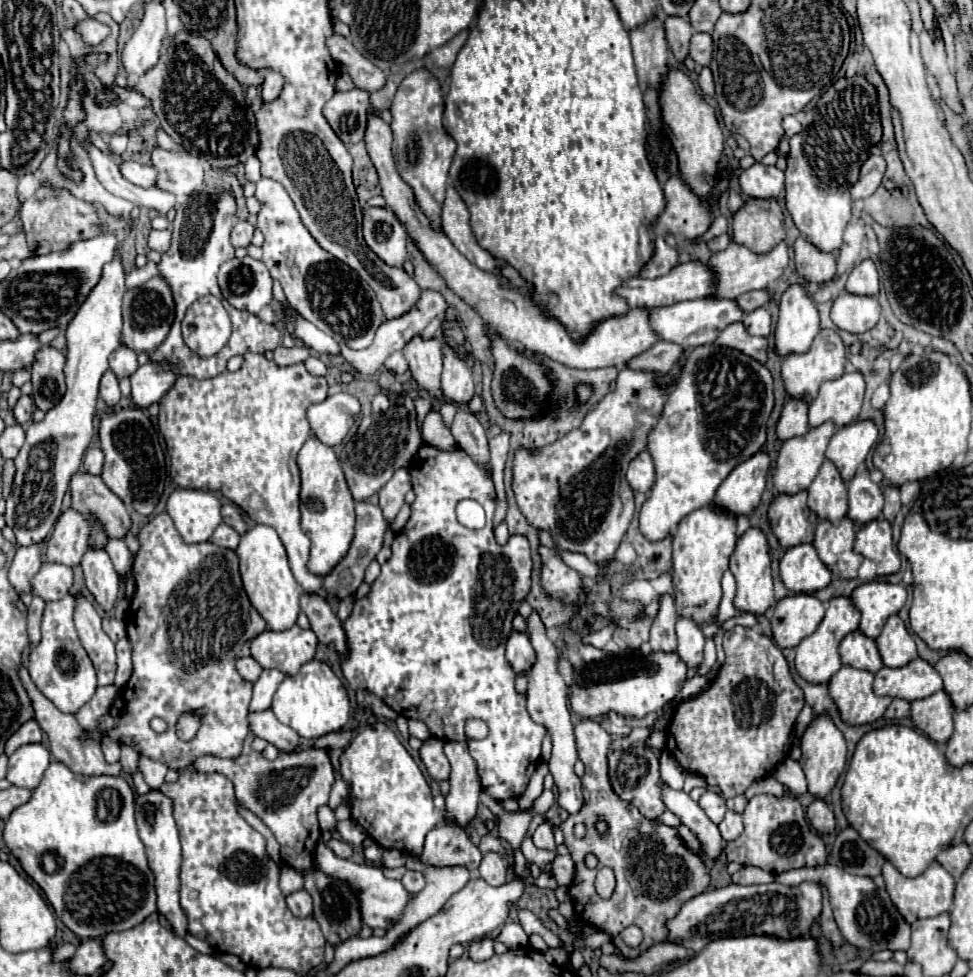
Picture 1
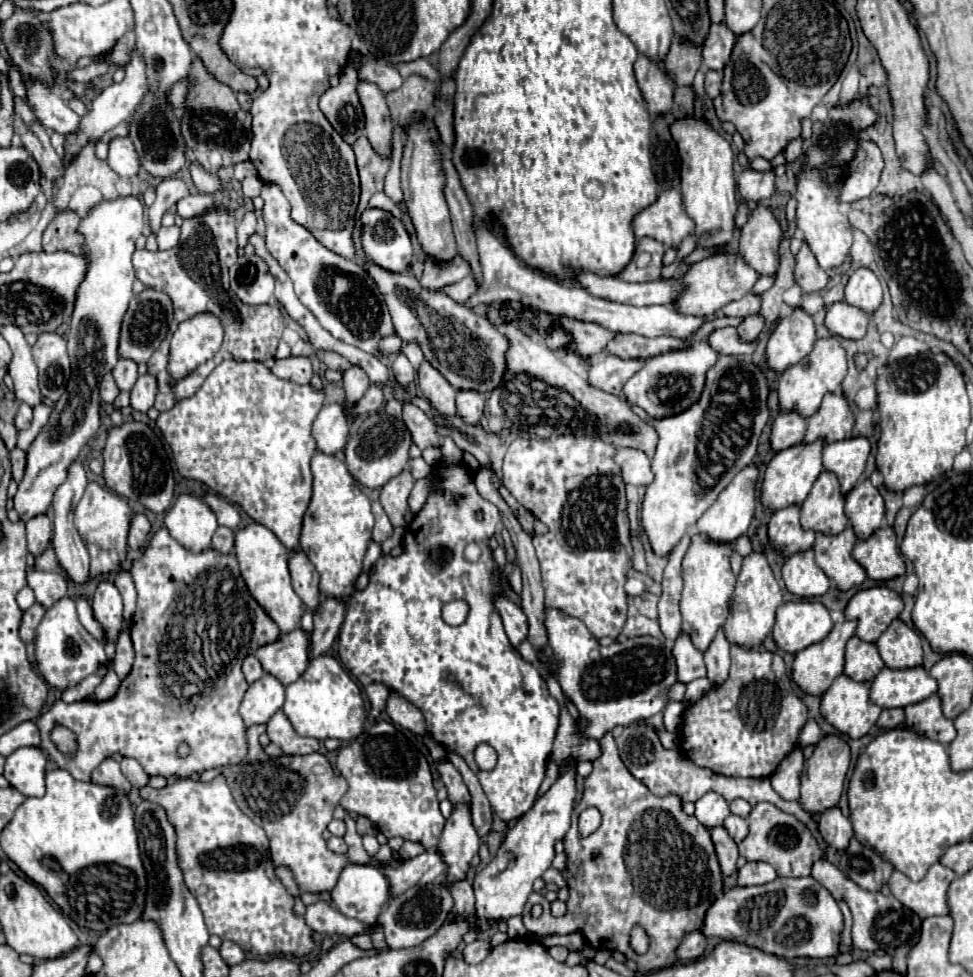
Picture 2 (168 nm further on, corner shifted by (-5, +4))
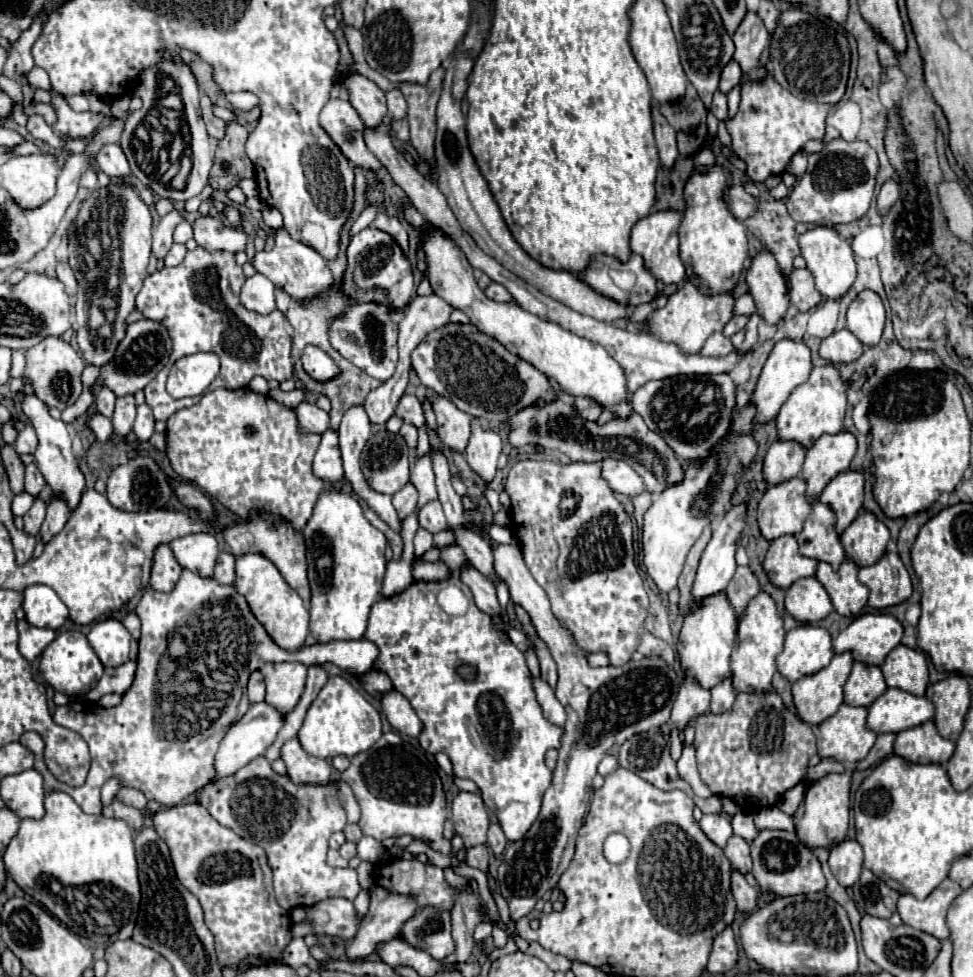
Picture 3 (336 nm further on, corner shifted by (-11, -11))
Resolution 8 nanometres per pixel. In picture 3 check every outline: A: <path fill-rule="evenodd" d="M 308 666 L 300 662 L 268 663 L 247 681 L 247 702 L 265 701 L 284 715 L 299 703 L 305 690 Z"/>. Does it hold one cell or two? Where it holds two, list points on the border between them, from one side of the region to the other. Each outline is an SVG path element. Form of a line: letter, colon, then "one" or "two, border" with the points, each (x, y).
A: two, border (260, 670), (265, 685), (264, 700)

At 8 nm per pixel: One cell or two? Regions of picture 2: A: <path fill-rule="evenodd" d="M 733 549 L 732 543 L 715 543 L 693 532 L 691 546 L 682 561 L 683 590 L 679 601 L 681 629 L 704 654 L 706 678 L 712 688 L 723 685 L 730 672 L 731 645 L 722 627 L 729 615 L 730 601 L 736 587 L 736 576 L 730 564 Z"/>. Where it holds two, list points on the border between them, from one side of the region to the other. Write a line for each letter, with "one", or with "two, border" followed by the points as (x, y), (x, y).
A: two, border (721, 627), (707, 646), (704, 654)

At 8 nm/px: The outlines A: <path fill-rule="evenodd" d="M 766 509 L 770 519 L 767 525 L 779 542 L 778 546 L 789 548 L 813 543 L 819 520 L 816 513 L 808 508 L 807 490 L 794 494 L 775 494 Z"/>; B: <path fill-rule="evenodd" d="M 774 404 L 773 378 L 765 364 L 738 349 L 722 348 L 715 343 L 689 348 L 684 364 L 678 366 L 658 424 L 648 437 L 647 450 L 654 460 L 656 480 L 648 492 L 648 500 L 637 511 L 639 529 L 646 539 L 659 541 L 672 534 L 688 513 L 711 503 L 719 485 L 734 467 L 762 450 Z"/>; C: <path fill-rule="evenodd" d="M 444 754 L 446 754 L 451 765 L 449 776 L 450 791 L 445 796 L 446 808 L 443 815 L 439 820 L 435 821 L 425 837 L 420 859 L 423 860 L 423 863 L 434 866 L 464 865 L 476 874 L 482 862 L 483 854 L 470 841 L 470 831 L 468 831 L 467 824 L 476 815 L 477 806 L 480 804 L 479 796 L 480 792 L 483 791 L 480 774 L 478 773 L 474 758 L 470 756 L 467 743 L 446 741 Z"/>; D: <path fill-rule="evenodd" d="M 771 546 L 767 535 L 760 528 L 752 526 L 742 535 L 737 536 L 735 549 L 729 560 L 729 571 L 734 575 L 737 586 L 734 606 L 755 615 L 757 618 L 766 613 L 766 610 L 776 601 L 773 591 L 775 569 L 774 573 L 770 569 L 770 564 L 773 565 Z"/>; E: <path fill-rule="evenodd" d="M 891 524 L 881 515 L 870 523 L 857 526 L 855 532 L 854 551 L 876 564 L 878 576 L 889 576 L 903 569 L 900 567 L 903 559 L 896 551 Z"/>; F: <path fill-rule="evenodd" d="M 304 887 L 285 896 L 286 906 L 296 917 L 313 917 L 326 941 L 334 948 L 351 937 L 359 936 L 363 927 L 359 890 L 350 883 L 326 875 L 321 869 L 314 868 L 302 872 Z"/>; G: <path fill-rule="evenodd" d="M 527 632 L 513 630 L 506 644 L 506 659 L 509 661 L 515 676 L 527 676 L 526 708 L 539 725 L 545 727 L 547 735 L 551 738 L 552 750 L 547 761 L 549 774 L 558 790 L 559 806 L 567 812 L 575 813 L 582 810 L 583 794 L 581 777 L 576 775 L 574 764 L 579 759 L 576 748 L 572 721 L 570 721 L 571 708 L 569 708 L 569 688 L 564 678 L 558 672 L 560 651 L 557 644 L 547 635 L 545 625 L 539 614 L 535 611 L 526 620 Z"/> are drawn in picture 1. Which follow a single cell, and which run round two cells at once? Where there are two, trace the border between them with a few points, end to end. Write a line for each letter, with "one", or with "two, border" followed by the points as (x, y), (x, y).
A: one
B: one
C: two, border (443, 815), (455, 819), (466, 824)
D: one
E: one
F: two, border (302, 888), (311, 898), (311, 915)
G: two, border (527, 632), (526, 635), (535, 652), (534, 661), (527, 671), (527, 676)

